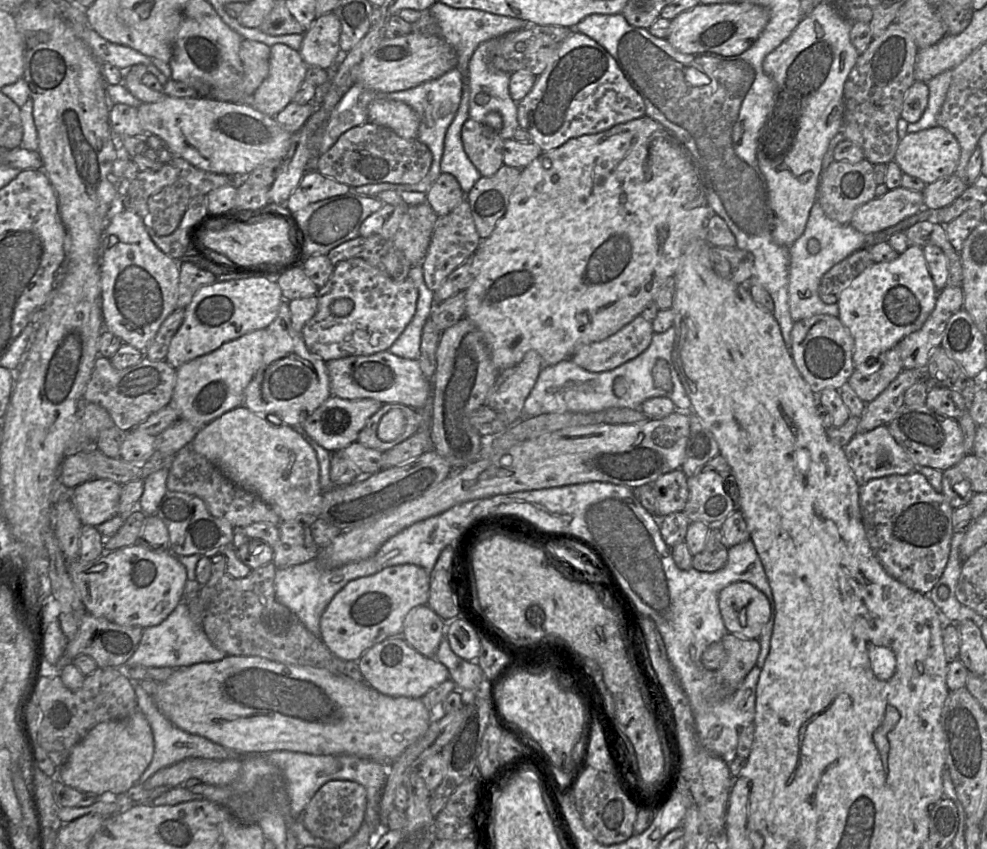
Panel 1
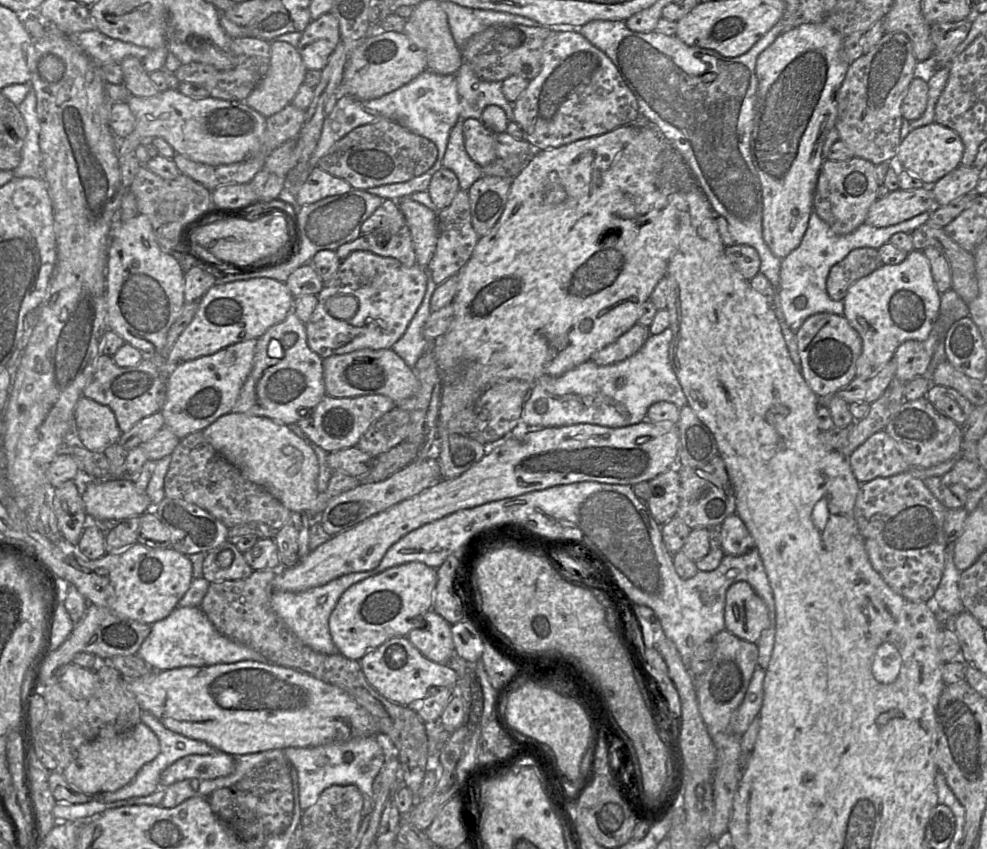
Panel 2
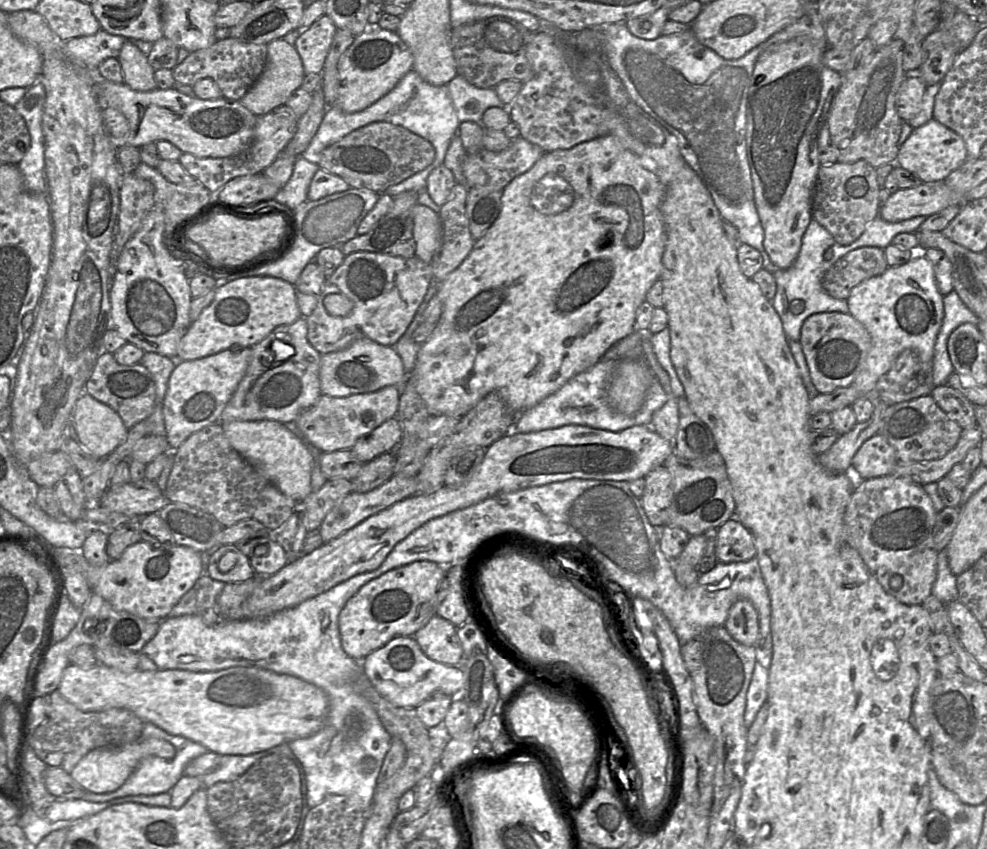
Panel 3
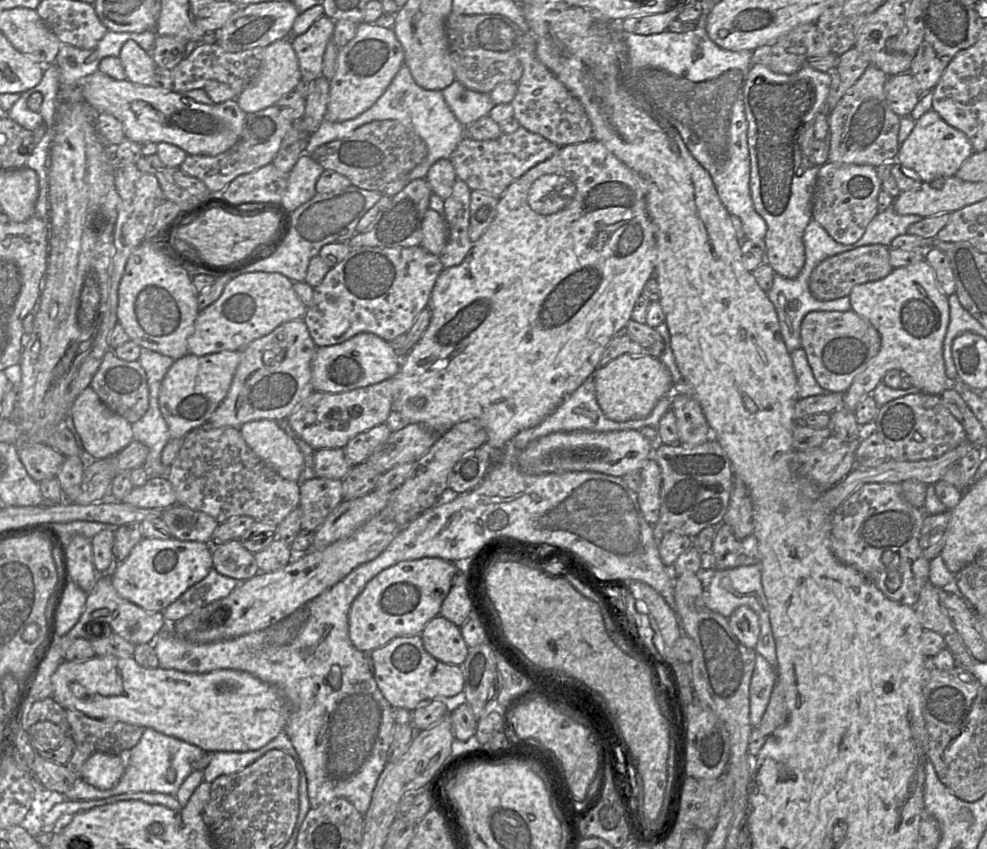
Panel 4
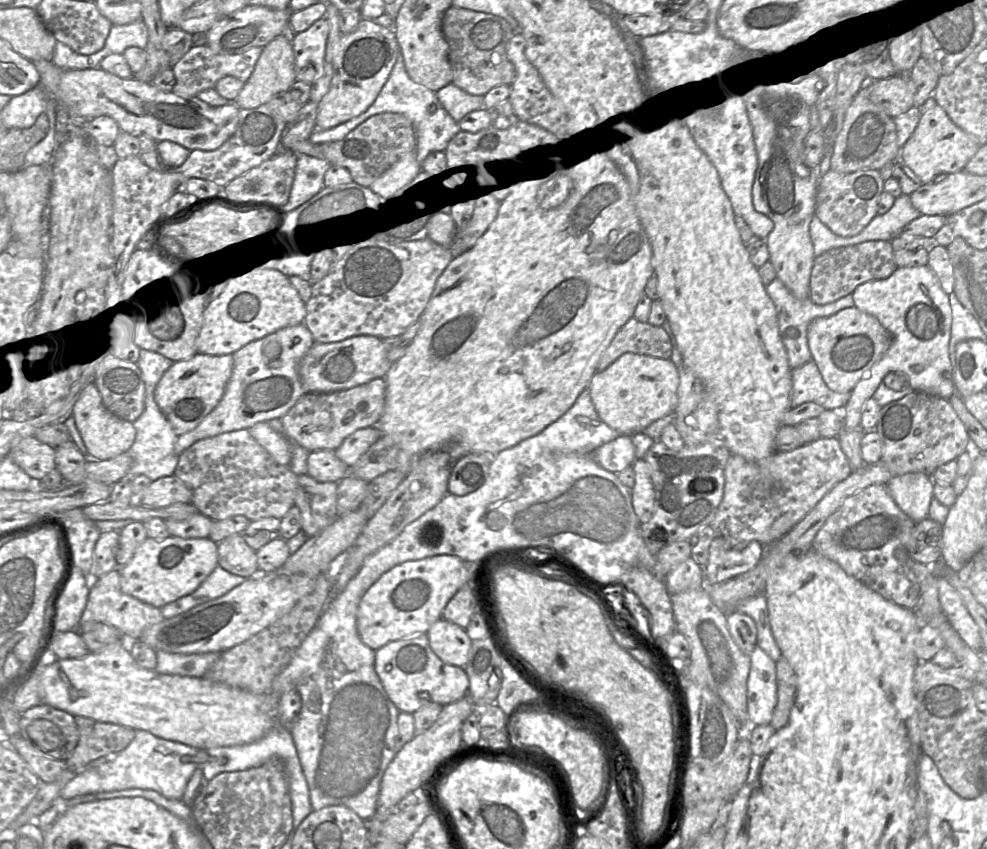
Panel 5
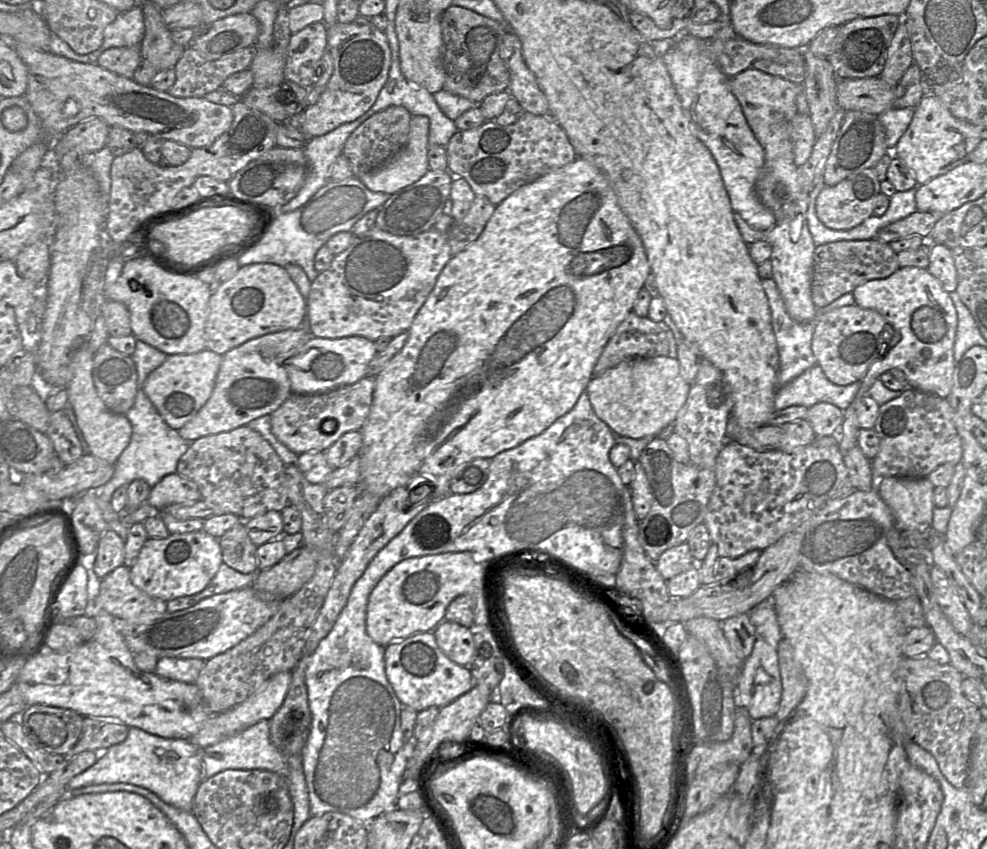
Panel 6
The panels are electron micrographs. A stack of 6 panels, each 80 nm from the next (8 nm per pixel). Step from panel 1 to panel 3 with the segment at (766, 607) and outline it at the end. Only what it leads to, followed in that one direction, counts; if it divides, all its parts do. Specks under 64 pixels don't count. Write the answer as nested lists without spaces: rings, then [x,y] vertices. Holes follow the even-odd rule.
[[[739,599],[729,609],[723,626],[736,641],[753,646],[759,634],[758,612],[749,600]]]

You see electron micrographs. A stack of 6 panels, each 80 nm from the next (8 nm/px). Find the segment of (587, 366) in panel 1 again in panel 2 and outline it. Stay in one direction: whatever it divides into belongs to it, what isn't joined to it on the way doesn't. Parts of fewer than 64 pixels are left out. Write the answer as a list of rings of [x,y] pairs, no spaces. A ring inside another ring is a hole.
[[[636,323],[617,340],[594,353],[590,360],[600,366],[621,362],[637,353],[649,336],[649,327]]]

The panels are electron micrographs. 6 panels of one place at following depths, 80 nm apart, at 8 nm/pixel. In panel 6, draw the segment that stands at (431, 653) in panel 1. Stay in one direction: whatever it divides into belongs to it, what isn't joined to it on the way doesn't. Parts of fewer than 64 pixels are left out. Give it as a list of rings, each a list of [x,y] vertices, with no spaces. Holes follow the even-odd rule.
[[[443,620],[433,630],[437,645],[453,662],[468,666],[474,655],[474,634],[471,628]]]

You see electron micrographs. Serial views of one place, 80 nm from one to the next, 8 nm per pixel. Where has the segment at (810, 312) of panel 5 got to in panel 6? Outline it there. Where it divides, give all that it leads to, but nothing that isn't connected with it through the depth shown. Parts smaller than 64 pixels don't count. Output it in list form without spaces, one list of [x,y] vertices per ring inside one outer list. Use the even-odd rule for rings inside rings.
[[[773,278],[761,280],[764,293],[768,299],[771,311],[771,321],[776,338],[778,354],[779,354],[779,370],[777,375],[778,389],[785,386],[788,382],[798,377],[805,370],[817,365],[817,360],[811,349],[812,336],[819,319],[824,313],[843,306],[853,305],[855,303],[853,292],[846,293],[834,300],[827,306],[817,309],[815,319],[808,323],[800,323],[793,320],[787,313],[781,294]]]

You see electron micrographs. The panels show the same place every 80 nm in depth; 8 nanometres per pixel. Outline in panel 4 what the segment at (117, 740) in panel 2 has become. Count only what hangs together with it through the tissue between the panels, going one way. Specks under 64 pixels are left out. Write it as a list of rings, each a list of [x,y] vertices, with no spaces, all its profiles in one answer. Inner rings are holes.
[[[94,753],[83,764],[79,777],[100,790],[111,789],[118,784],[125,771],[127,753]]]

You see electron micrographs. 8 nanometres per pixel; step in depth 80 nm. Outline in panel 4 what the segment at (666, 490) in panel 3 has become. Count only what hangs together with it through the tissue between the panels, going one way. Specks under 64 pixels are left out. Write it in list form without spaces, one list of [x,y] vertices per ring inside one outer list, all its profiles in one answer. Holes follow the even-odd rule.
[[[650,458],[639,471],[641,486],[637,492],[640,510],[650,525],[655,525],[660,517],[660,491],[662,476],[657,462]]]

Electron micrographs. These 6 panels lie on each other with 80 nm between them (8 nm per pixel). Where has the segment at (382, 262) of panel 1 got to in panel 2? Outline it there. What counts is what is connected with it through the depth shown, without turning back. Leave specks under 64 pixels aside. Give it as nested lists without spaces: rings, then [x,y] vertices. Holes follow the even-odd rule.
[[[403,213],[388,224],[335,250],[341,261],[354,251],[369,251],[382,257],[395,258],[407,267],[413,267],[417,263],[411,232]]]

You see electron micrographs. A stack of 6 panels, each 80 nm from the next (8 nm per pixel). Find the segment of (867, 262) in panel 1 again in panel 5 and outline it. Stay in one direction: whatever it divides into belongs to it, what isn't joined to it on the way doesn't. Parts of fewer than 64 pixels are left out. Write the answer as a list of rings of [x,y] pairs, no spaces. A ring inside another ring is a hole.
[[[884,240],[866,241],[856,245],[832,248],[814,257],[809,281],[809,298],[818,305],[832,303],[842,297],[852,294],[855,288],[871,280],[885,279],[897,268],[894,262],[891,242]]]

